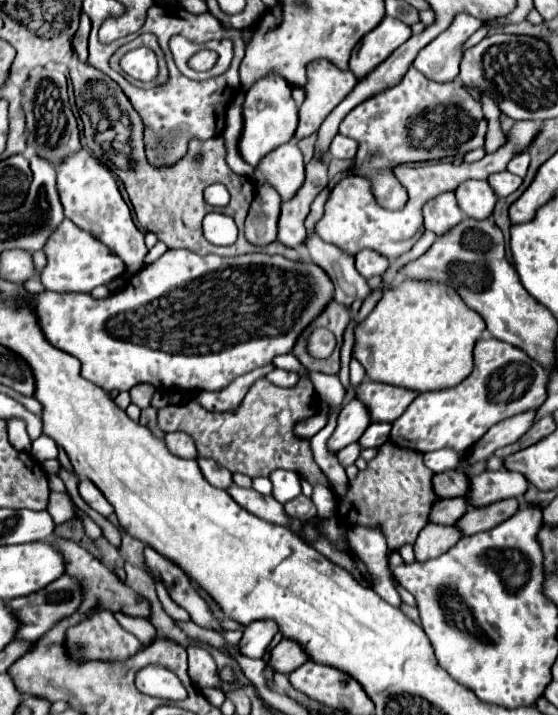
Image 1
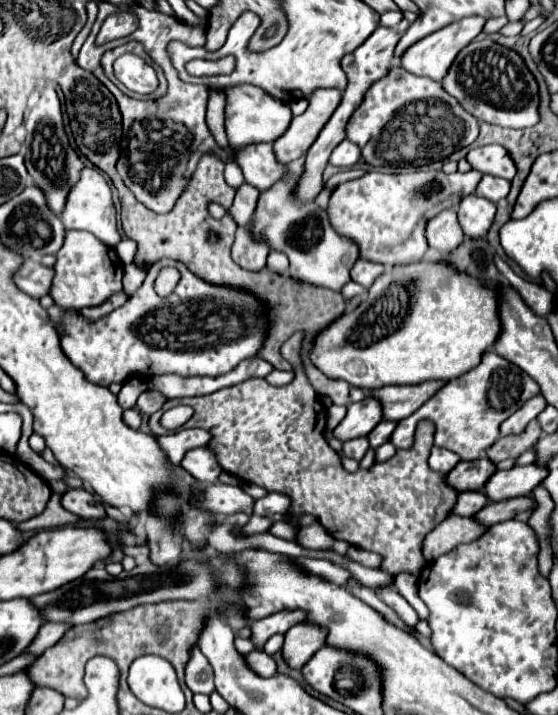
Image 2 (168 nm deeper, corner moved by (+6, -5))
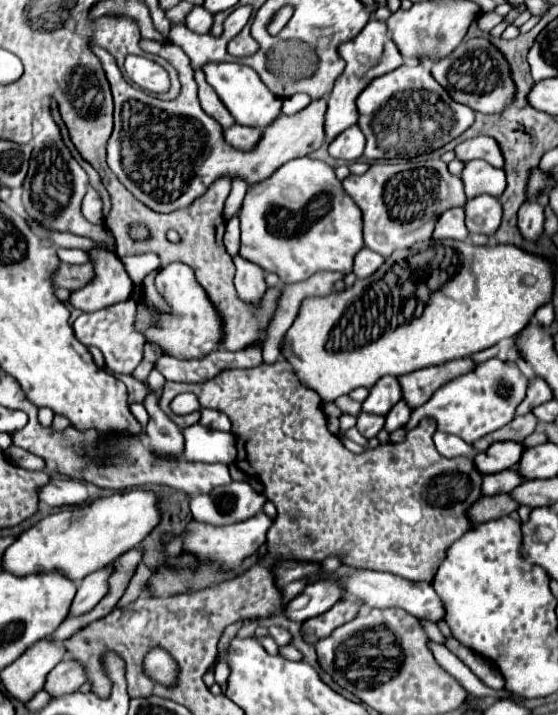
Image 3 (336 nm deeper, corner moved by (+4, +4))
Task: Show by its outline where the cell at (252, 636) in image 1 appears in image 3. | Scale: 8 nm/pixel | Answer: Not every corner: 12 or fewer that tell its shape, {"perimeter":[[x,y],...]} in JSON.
{"perimeter":[[320,580],[288,602],[284,616],[304,622],[330,610],[342,588]]}

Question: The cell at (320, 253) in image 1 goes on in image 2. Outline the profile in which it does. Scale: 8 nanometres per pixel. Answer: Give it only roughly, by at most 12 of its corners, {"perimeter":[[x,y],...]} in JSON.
{"perimeter":[[298,175],[260,193],[250,223],[294,281],[340,291],[360,255]]}

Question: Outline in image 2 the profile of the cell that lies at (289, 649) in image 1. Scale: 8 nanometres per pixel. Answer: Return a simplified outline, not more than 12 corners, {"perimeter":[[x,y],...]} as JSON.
{"perimeter":[[300,623],[282,647],[290,667],[304,663],[326,643],[326,627]]}

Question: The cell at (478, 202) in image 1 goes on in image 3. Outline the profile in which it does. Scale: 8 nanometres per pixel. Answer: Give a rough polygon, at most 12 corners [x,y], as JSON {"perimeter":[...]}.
{"perimeter":[[488,194],[466,202],[466,226],[472,234],[492,236],[502,206]]}

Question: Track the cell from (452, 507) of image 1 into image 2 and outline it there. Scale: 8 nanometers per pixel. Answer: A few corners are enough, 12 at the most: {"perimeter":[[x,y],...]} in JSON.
{"perimeter":[[482,491],[458,495],[454,515],[472,517],[490,501]]}

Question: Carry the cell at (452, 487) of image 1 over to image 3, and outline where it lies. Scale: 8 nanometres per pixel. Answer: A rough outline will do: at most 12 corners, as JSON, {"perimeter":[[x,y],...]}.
{"perimeter":[[496,442],[478,452],[474,466],[480,474],[514,468],[522,444]]}

